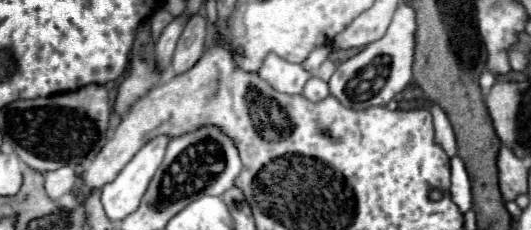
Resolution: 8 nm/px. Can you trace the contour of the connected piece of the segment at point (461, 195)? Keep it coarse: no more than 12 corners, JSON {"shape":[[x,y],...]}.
{"shape":[[458,155],[452,161],[452,201],[462,213],[472,203],[470,179]]}

